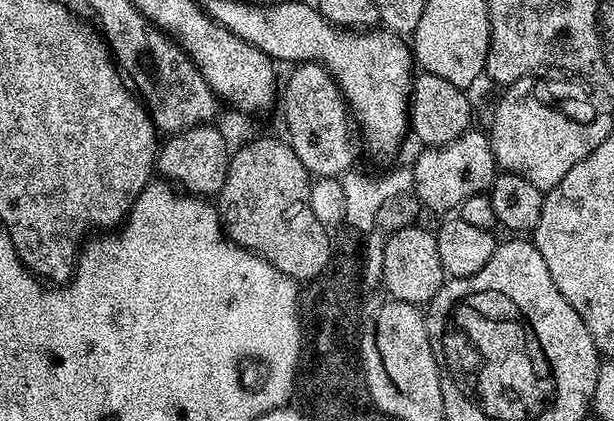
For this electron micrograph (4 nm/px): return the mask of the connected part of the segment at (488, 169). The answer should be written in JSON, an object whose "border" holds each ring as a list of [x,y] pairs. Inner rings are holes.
{"border":[[[477,128],[465,130],[462,136],[458,136],[450,144],[445,146],[429,146],[421,149],[420,155],[416,158],[416,163],[411,163],[410,169],[413,174],[412,190],[419,198],[425,211],[429,210],[452,210],[448,212],[459,211],[460,205],[470,196],[485,193],[491,187],[493,180],[496,179],[498,167],[496,157],[492,151],[492,140],[487,133],[484,134]]]}

